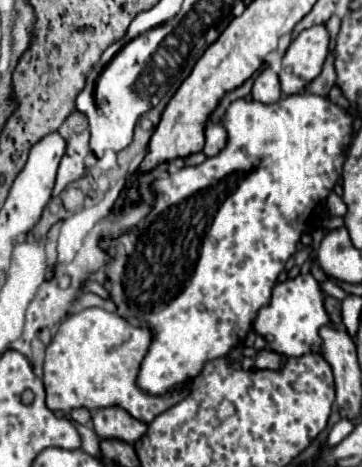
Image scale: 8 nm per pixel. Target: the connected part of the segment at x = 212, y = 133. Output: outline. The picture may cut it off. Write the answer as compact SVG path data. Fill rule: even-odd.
M216 123L206 125L206 145L204 145L206 157L218 155L218 151L226 147L226 141L228 141L228 133L222 125L216 125Z

